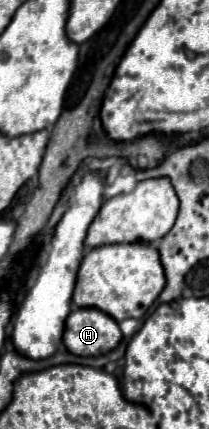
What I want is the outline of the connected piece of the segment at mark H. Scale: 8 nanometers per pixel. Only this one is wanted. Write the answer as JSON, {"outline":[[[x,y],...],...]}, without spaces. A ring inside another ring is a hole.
{"outline":[[[78,308],[66,318],[64,346],[76,356],[108,354],[120,338],[118,324],[96,308]]]}

